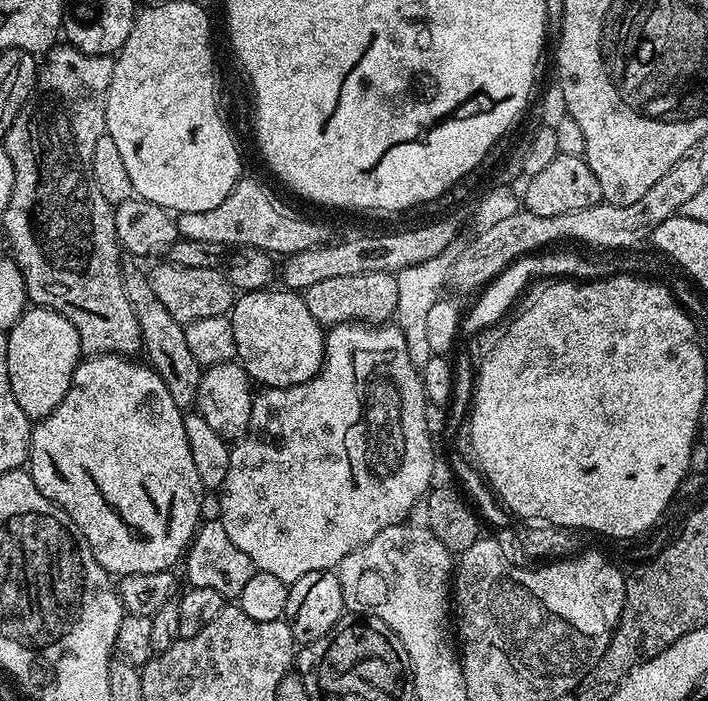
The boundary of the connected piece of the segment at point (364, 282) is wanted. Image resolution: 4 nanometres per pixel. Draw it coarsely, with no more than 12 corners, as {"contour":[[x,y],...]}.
{"contour":[[393,273],[321,280],[302,295],[323,327],[387,323]]}

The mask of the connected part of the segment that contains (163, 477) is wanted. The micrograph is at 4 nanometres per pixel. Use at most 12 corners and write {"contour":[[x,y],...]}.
{"contour":[[81,359],[32,430],[38,490],[105,572],[193,541],[185,413],[147,363]]}

